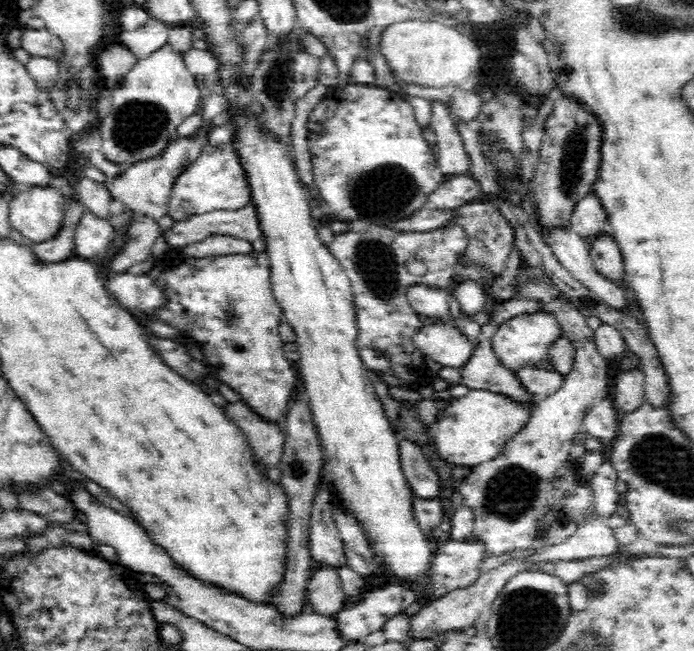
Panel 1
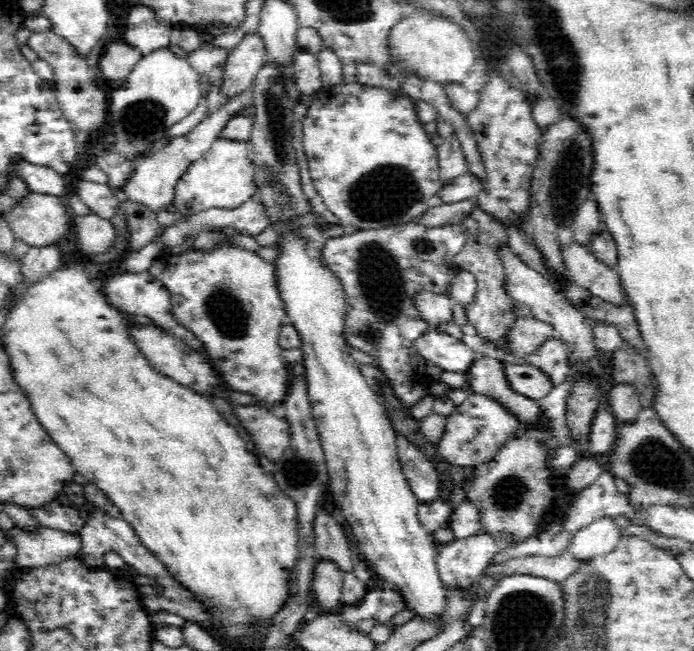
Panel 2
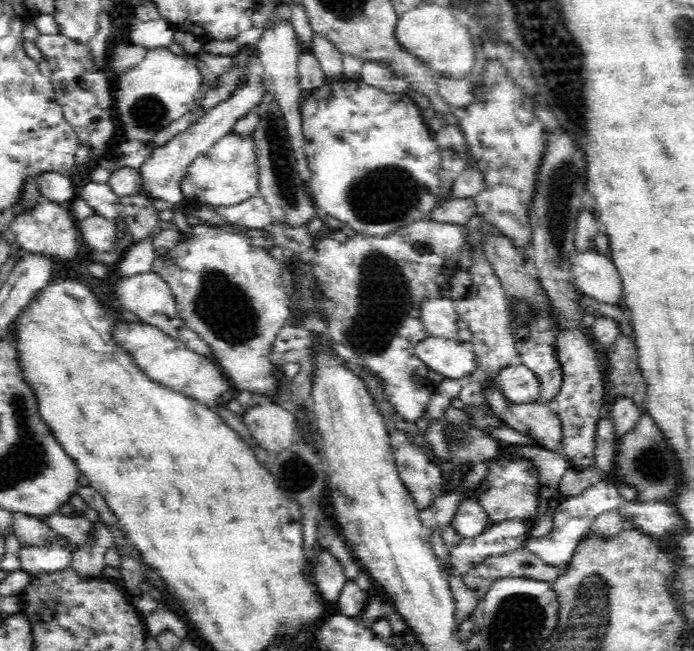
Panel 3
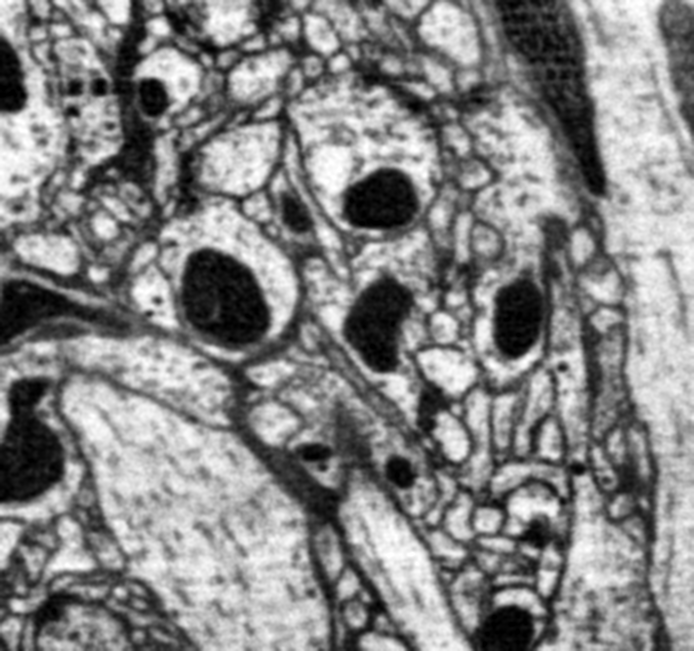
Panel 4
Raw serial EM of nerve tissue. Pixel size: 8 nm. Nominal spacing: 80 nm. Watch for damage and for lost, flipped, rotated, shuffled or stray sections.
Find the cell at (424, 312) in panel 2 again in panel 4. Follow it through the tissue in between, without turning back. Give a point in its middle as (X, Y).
(445, 330)

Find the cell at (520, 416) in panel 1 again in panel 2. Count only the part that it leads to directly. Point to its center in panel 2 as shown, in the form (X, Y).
(475, 434)

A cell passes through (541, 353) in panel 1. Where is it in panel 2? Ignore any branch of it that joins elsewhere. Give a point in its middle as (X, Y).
(527, 336)

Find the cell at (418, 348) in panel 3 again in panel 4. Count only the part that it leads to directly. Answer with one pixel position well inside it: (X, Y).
(451, 373)

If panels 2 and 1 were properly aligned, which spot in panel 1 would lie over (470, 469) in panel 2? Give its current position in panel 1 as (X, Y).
(470, 469)

